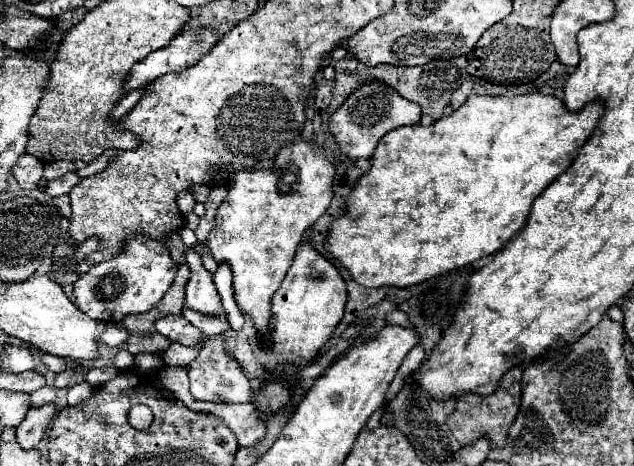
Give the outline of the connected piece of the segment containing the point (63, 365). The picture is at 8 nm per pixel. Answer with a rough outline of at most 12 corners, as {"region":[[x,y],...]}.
{"region":[[31,347],[40,356],[47,368],[55,373],[75,370],[78,361],[69,361]]}

